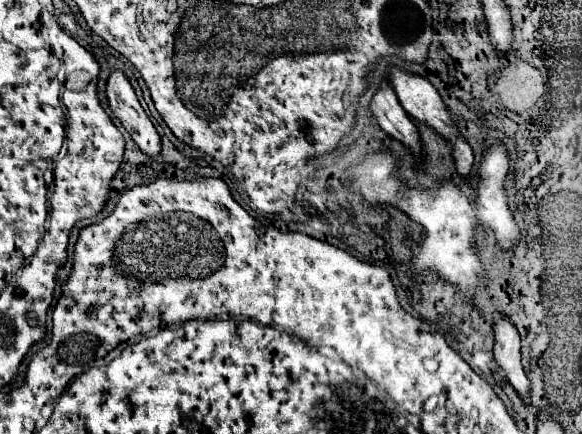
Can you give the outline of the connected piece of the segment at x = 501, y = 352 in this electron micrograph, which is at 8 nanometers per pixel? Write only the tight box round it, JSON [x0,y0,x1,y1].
[493,314,529,398]

